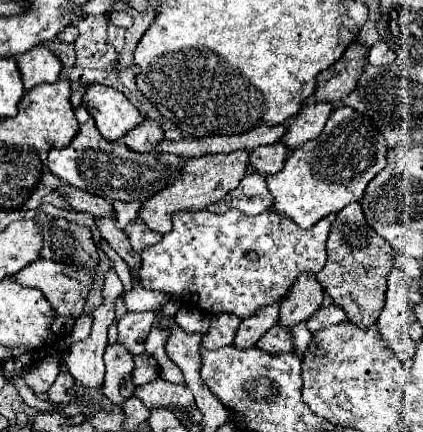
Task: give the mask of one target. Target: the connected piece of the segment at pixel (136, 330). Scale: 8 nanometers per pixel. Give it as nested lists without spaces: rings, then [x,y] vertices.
[[[139,312],[139,314],[125,314],[117,322],[117,342],[123,344],[131,354],[143,354],[145,352],[145,340],[149,336],[149,330],[153,326],[155,312]]]

